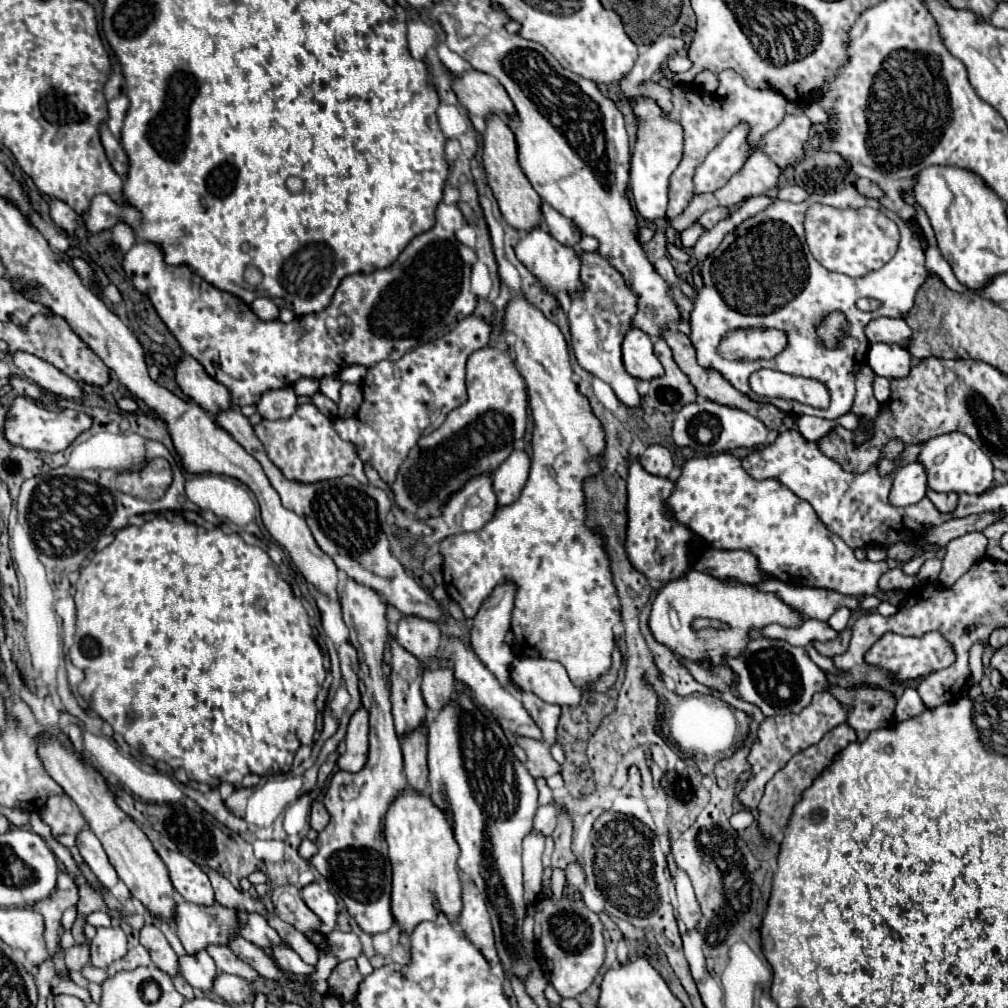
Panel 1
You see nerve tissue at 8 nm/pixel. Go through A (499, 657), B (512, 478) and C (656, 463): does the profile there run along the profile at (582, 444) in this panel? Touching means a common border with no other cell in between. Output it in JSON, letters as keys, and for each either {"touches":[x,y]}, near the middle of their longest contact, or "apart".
{"A":{"touches":[513,600]},"B":{"touches":[522,487]},"C":"apart"}

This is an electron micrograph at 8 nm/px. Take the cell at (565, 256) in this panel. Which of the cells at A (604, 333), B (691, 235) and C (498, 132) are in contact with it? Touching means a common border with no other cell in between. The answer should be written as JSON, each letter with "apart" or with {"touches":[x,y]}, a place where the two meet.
{"A":{"touches":[579,273]},"B":"apart","C":{"touches":[531,228]}}

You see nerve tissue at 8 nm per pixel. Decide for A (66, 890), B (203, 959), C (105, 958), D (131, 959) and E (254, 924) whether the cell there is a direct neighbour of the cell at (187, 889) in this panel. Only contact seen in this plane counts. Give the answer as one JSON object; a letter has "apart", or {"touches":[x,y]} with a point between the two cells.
{"A":"apart","B":"apart","C":"apart","D":"apart","E":"apart"}

